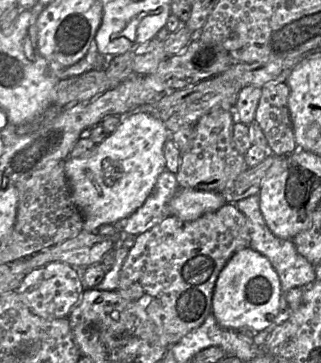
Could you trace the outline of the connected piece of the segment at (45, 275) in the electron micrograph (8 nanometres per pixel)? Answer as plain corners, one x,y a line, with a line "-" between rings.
50,262
29,272
16,291
33,314
44,319
65,318
84,292
82,269
63,262

